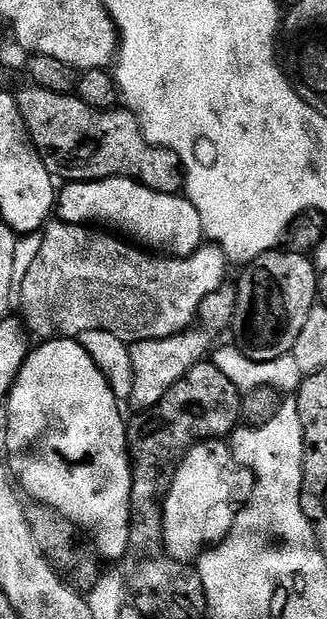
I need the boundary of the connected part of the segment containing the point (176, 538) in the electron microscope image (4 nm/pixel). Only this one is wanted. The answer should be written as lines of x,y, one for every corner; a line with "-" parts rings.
224,440
199,442
182,460
172,481
172,487
164,497
164,546
168,554
180,562
191,563
209,548
227,538
241,510
252,500
256,491
256,478
234,456
231,445

